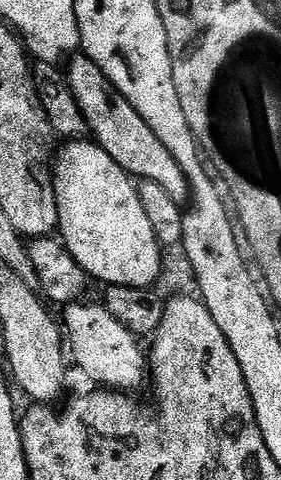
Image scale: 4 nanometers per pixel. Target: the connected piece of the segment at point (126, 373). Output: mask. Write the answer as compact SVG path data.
M86 301L72 302L61 314L61 322L69 335L69 354L100 387L120 392L135 392L149 378L149 358L139 347L140 339L112 316L106 305L86 306Z

